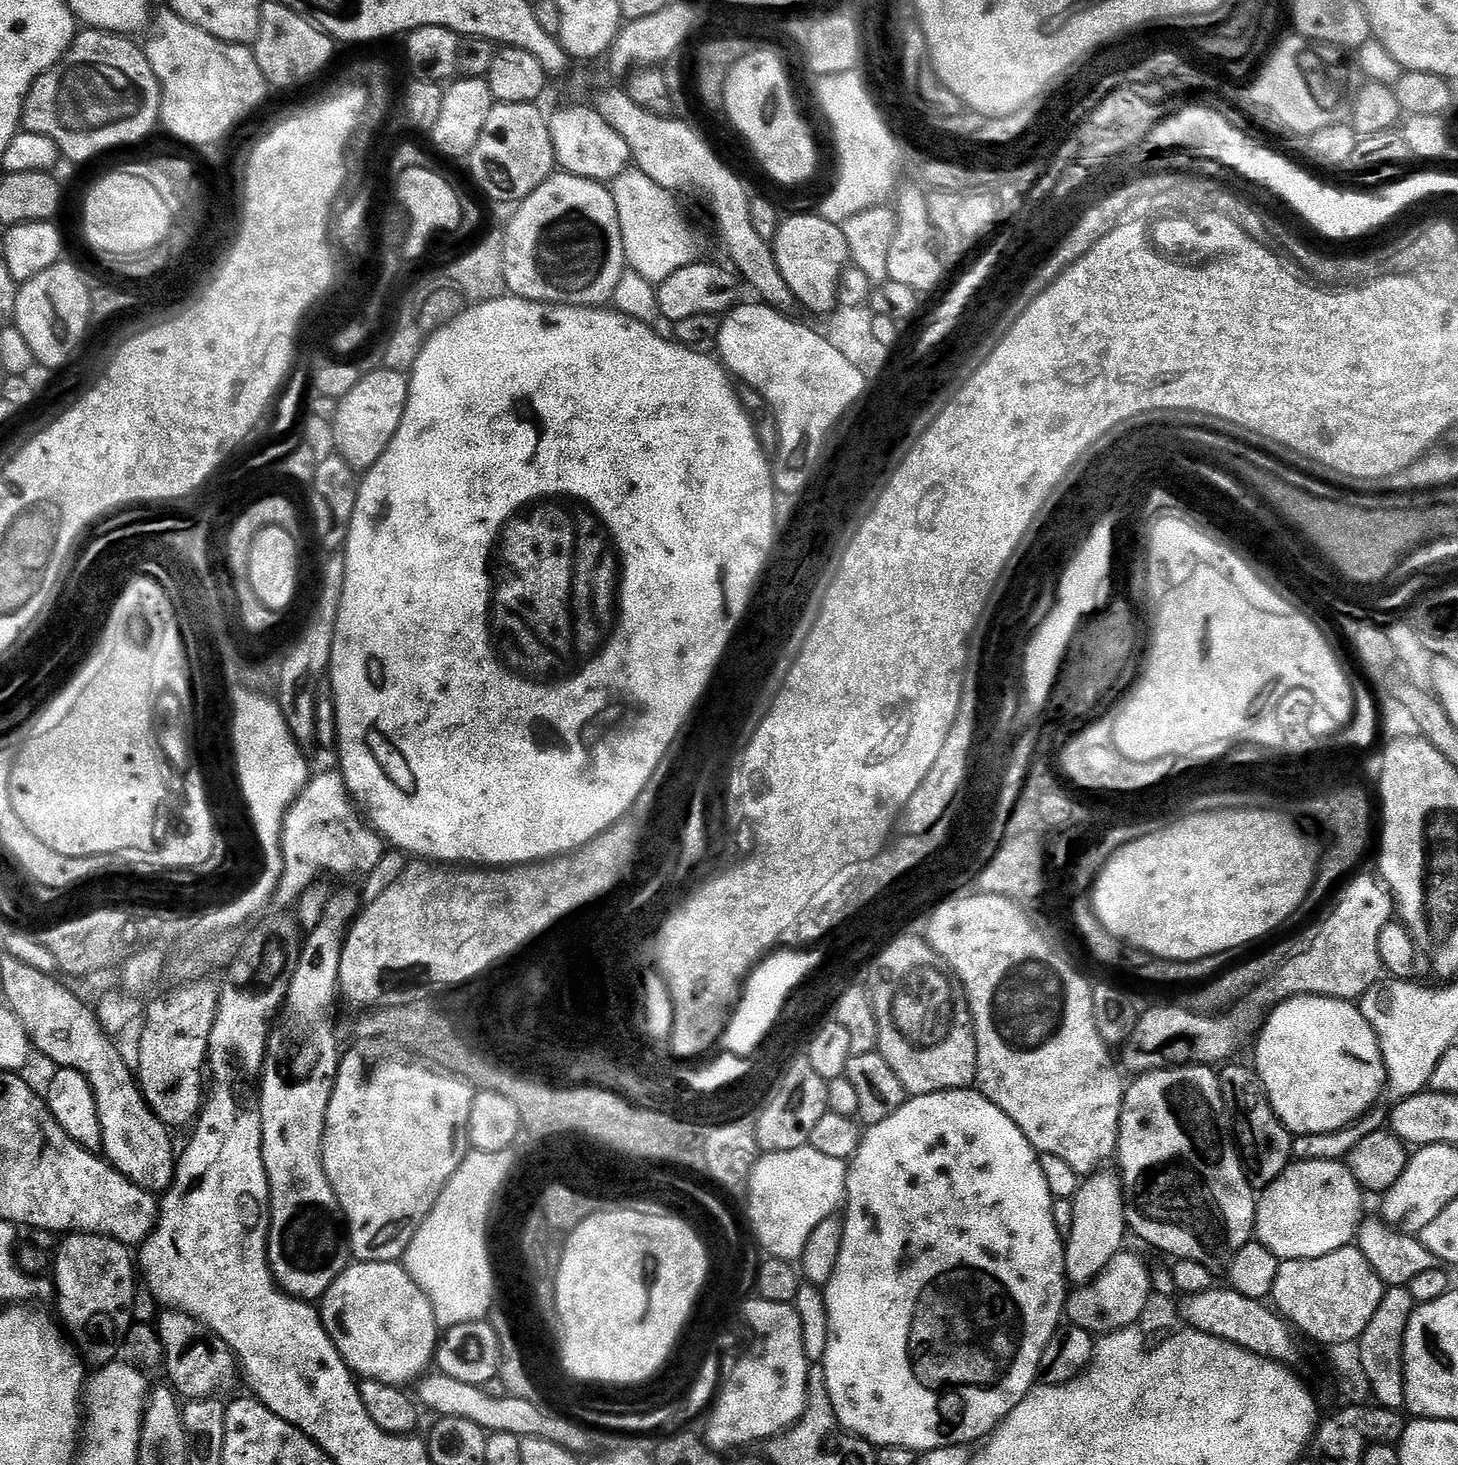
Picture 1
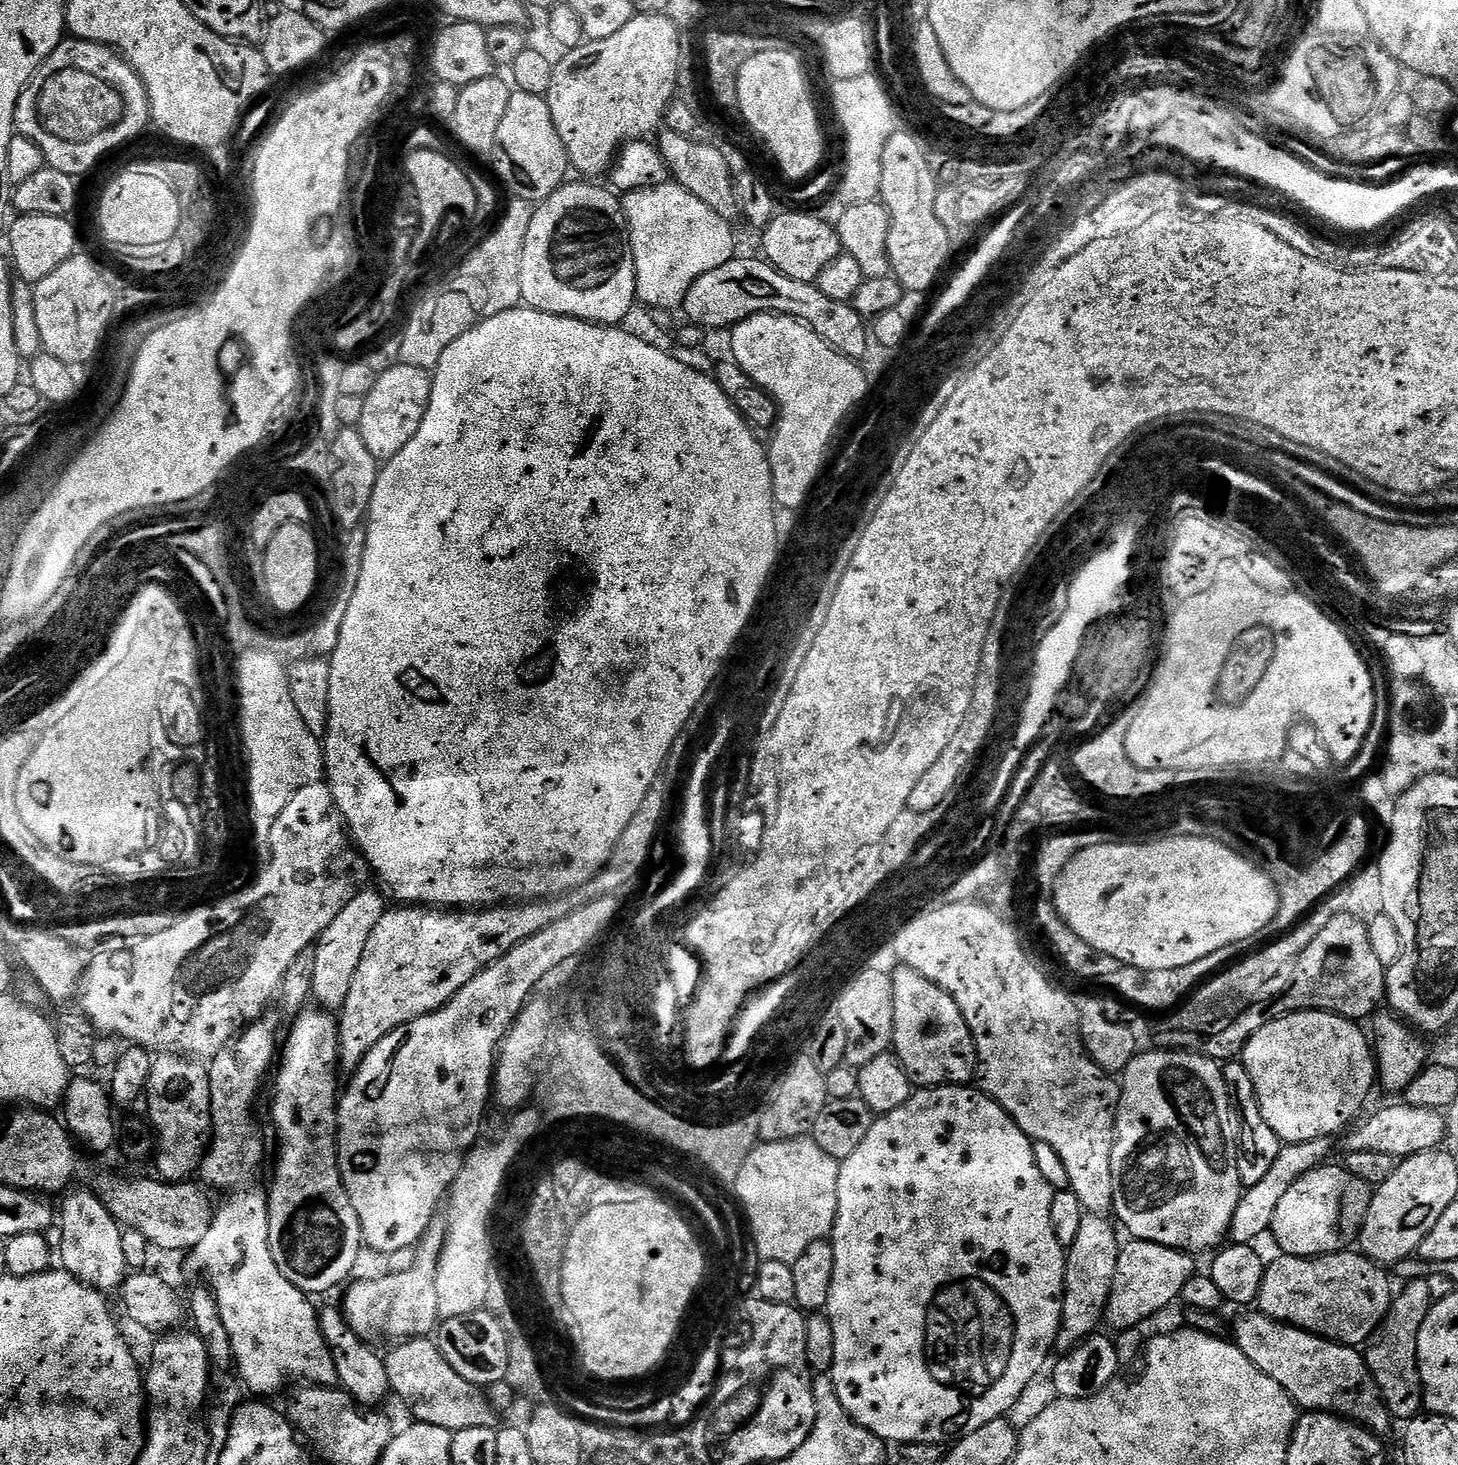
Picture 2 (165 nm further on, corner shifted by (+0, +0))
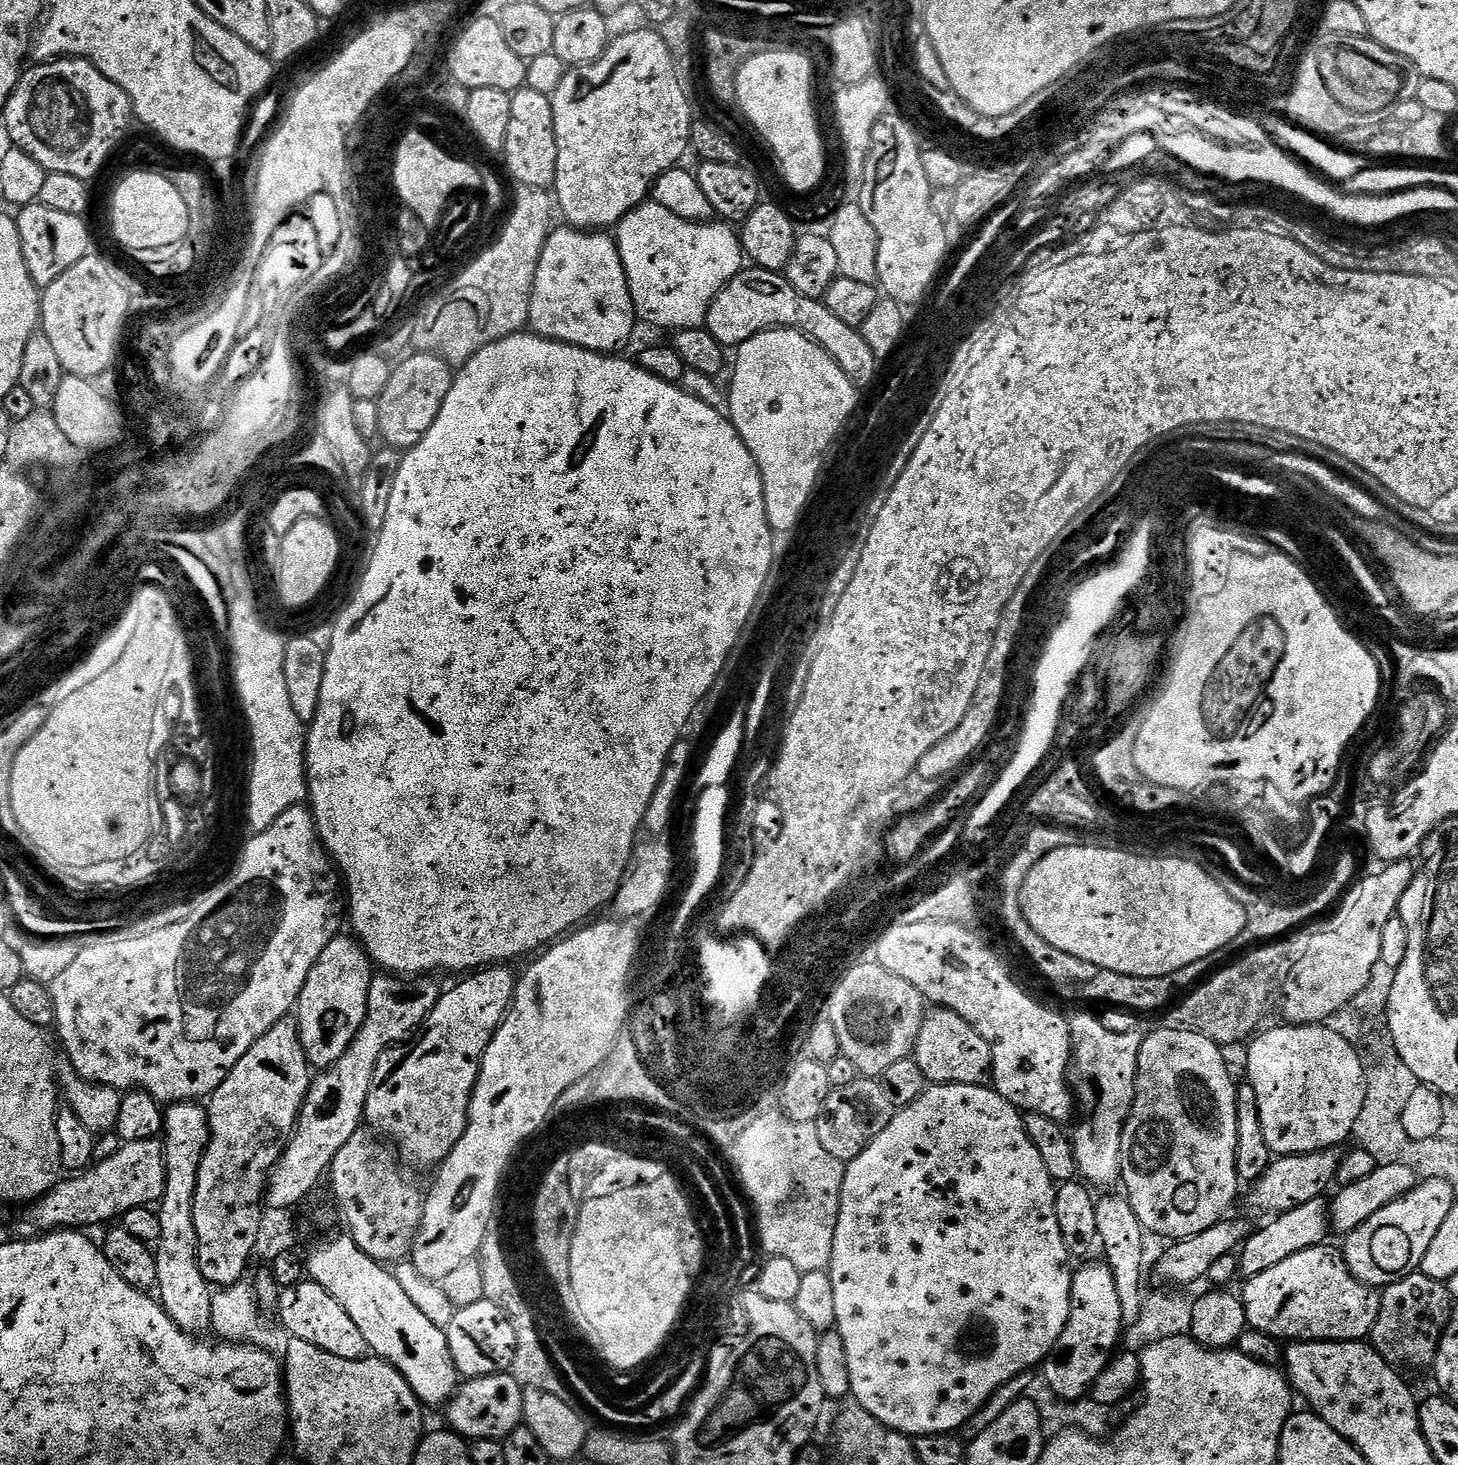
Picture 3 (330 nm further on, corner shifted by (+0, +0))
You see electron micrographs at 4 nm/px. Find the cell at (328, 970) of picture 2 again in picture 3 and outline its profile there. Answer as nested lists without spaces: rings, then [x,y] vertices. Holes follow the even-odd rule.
[[[337,934],[322,950],[318,962],[302,986],[294,1015],[300,1027],[302,1050],[313,1069],[332,1068],[350,1050],[350,1042],[366,1022],[370,986],[374,979],[374,965],[359,940],[351,935]]]

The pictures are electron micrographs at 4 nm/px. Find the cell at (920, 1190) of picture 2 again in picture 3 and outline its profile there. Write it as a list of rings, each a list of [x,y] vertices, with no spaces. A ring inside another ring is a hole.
[[[933,1084],[924,1089],[924,1093],[910,1106],[899,1109],[893,1116],[890,1126],[858,1154],[858,1158],[847,1161],[844,1169],[844,1181],[842,1182],[842,1198],[840,1199],[840,1209],[838,1210],[838,1226],[834,1230],[834,1250],[832,1251],[832,1262],[826,1271],[828,1277],[834,1282],[834,1314],[836,1315],[835,1331],[842,1334],[842,1343],[846,1345],[846,1366],[850,1366],[850,1396],[859,1407],[864,1408],[878,1422],[882,1422],[895,1432],[903,1432],[909,1438],[915,1438],[922,1434],[949,1434],[955,1433],[969,1420],[984,1403],[1006,1382],[1010,1382],[1015,1376],[1020,1376],[1023,1372],[1035,1369],[1043,1365],[1048,1359],[1052,1348],[1058,1342],[1066,1322],[1070,1318],[1070,1302],[1072,1301],[1072,1274],[1073,1269],[1068,1268],[1070,1257],[1066,1250],[1066,1242],[1062,1242],[1062,1230],[1058,1230],[1058,1218],[1054,1218],[1054,1198],[1056,1197],[1057,1185],[1054,1183],[1050,1170],[1046,1170],[1046,1165],[1042,1163],[1042,1154],[1030,1142],[1030,1138],[1024,1129],[1024,1116],[1006,1098],[1002,1098],[991,1087],[984,1084]]]

